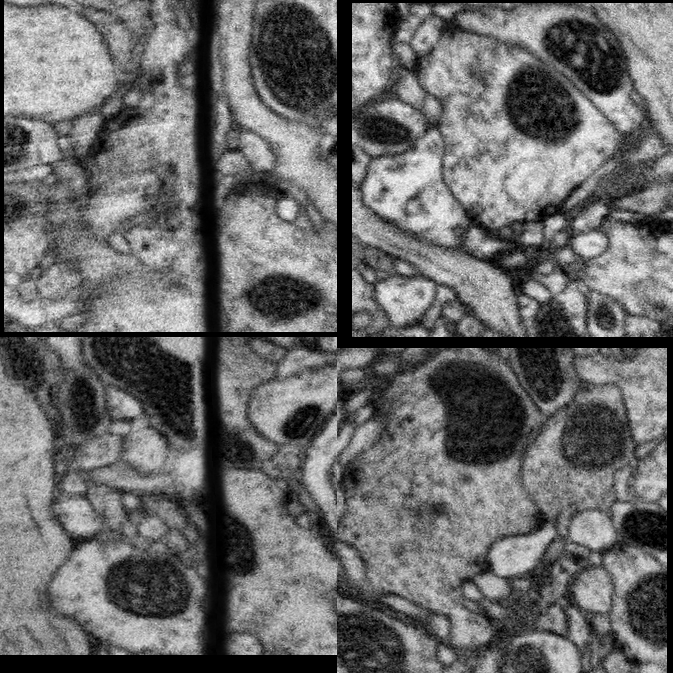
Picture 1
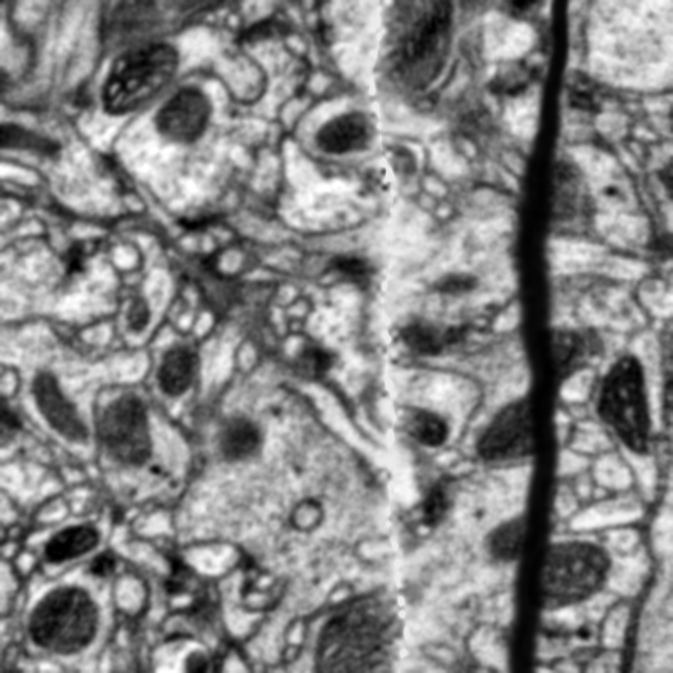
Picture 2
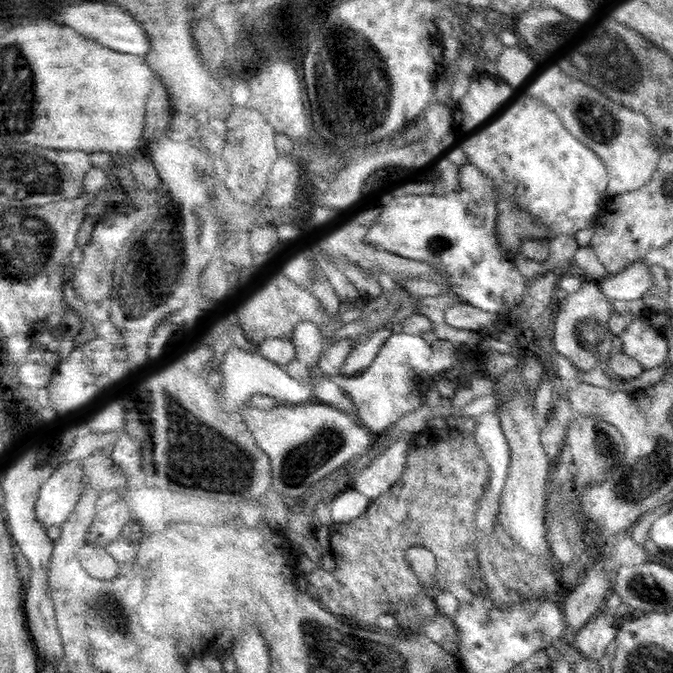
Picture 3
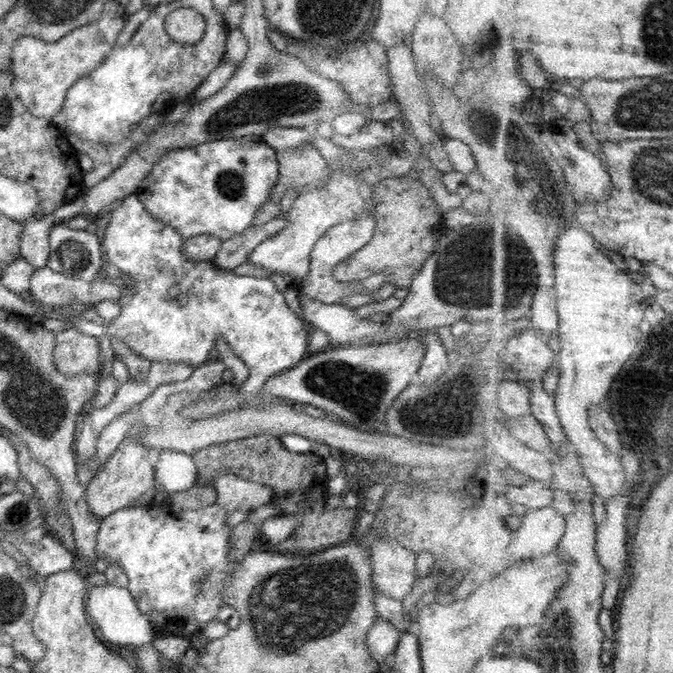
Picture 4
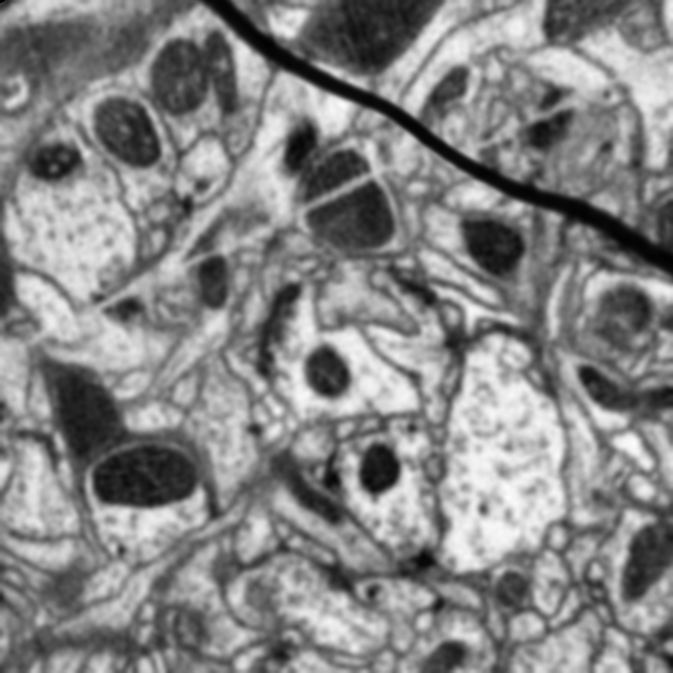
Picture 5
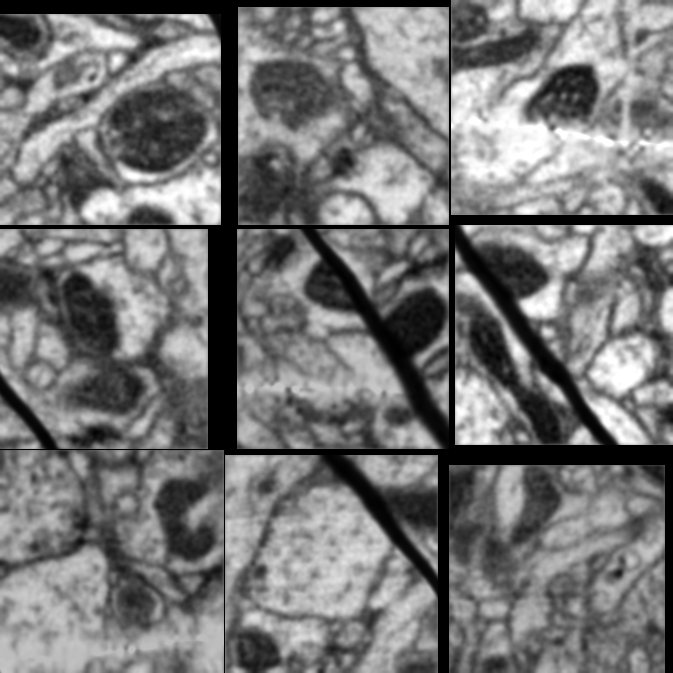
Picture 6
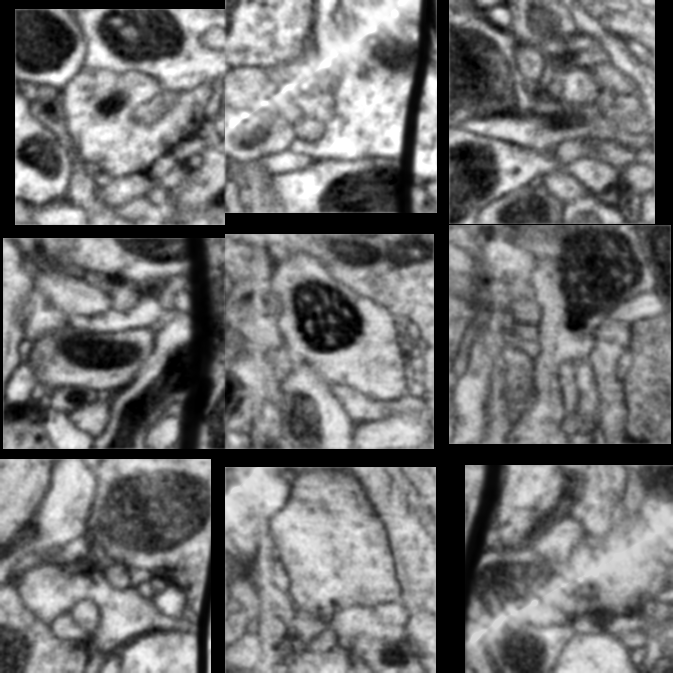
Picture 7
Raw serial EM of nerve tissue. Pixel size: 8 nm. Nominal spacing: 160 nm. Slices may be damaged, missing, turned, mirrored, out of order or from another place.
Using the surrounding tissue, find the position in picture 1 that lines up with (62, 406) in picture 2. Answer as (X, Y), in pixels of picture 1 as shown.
(657, 394)

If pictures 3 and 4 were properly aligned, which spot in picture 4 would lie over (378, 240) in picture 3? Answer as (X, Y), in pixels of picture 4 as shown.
(283, 184)

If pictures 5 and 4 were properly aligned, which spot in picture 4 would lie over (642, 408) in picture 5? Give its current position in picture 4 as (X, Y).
(164, 442)

